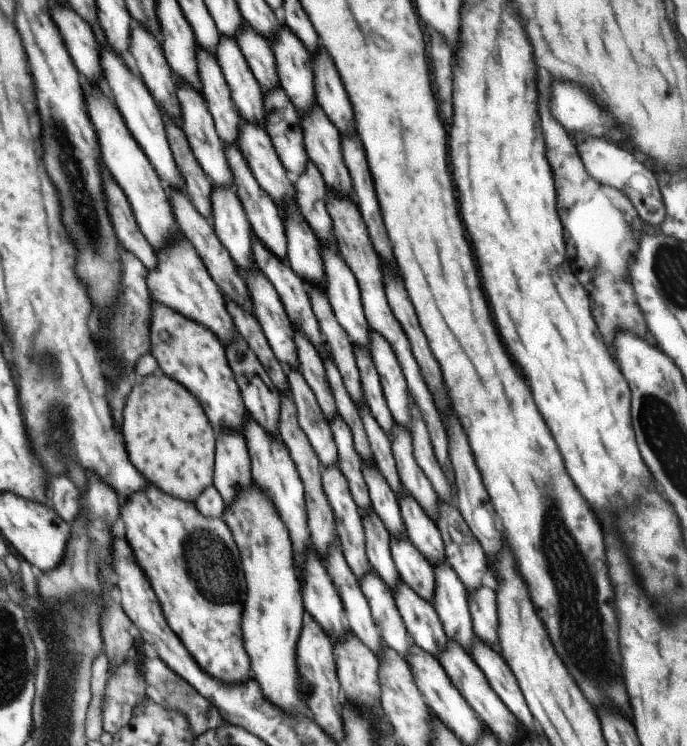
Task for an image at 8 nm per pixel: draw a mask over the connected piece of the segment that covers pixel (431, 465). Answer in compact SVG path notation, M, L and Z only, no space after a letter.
M410 394L409 400L410 414L413 415L413 425L408 429L410 430L412 438L413 458L415 459L416 465L423 471L427 480L431 483L439 500L453 505L454 500L450 493L450 484L447 482L447 479L435 458L425 421L422 417L422 412L415 404L415 401L411 400Z

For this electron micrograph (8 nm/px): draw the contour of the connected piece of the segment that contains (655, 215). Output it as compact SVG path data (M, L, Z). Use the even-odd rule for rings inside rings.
M585 140L579 146L579 158L583 158L583 166L587 166L587 170L591 170L591 178L595 178L598 183L607 185L622 191L627 198L634 203L635 210L639 210L639 218L643 218L646 223L651 225L659 225L664 219L665 209L661 202L661 194L655 186L655 176L647 170L645 164L637 162L633 154L629 154L627 150L621 150L615 144L607 144L603 140Z

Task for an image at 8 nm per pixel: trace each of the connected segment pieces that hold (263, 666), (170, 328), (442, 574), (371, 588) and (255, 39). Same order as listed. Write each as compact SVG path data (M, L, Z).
M253 480L249 488L243 489L242 492L234 498L234 501L225 505L222 517L226 519L226 525L230 527L231 534L233 538L235 538L235 542L237 542L237 547L242 554L243 574L246 574L247 610L243 610L243 640L247 642L247 654L251 654L251 670L255 670L255 680L259 682L259 686L263 686L263 694L267 694L267 698L271 698L271 702L275 702L275 706L283 708L285 712L299 712L299 710L303 710L303 702L297 698L297 664L296 656L293 656L293 652L296 652L298 637L301 634L302 620L303 616L305 616L305 603L302 601L301 582L299 582L299 576L297 570L295 570L294 549L289 537L290 533L287 530L286 523L282 521L281 515L274 507L274 503L271 502L271 499L259 486L254 484Z
M151 300L150 350L162 372L186 387L198 402L207 406L207 418L215 422L216 429L235 429L241 432L247 418L241 388L230 369L223 344L206 327L185 318L160 302Z
M445 559L433 566L434 591L432 607L448 639L459 643L466 651L475 640L468 611L467 592L456 572Z
M371 568L360 578L359 586L367 599L370 615L378 626L383 644L406 658L411 641L399 616L391 590Z
M243 26L241 33L237 33L234 38L263 92L277 87L275 59L270 41L247 26Z

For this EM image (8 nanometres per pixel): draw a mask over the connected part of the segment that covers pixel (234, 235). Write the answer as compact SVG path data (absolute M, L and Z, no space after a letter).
M212 186L210 224L227 250L235 268L250 269L253 264L251 227L237 195L229 187Z

